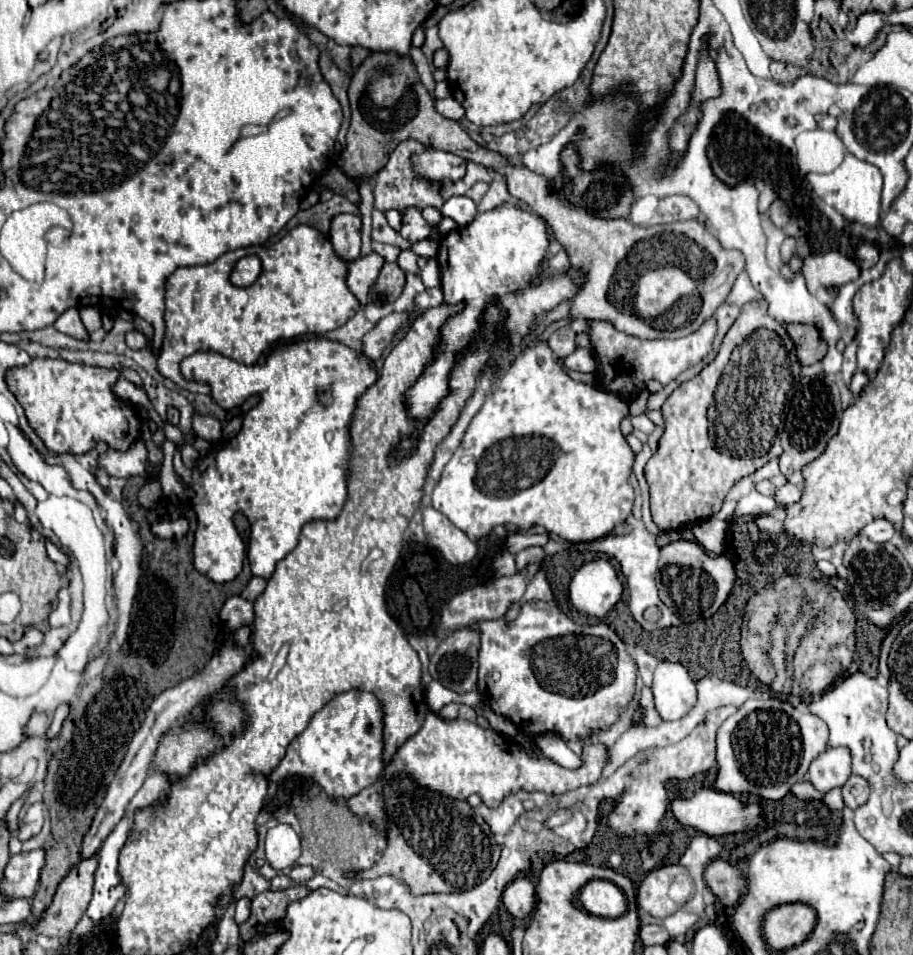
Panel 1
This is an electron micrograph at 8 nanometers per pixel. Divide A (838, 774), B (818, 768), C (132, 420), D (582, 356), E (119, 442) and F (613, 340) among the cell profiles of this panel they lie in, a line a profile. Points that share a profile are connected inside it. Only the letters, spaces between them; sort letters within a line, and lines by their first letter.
A B
C E
D
F

